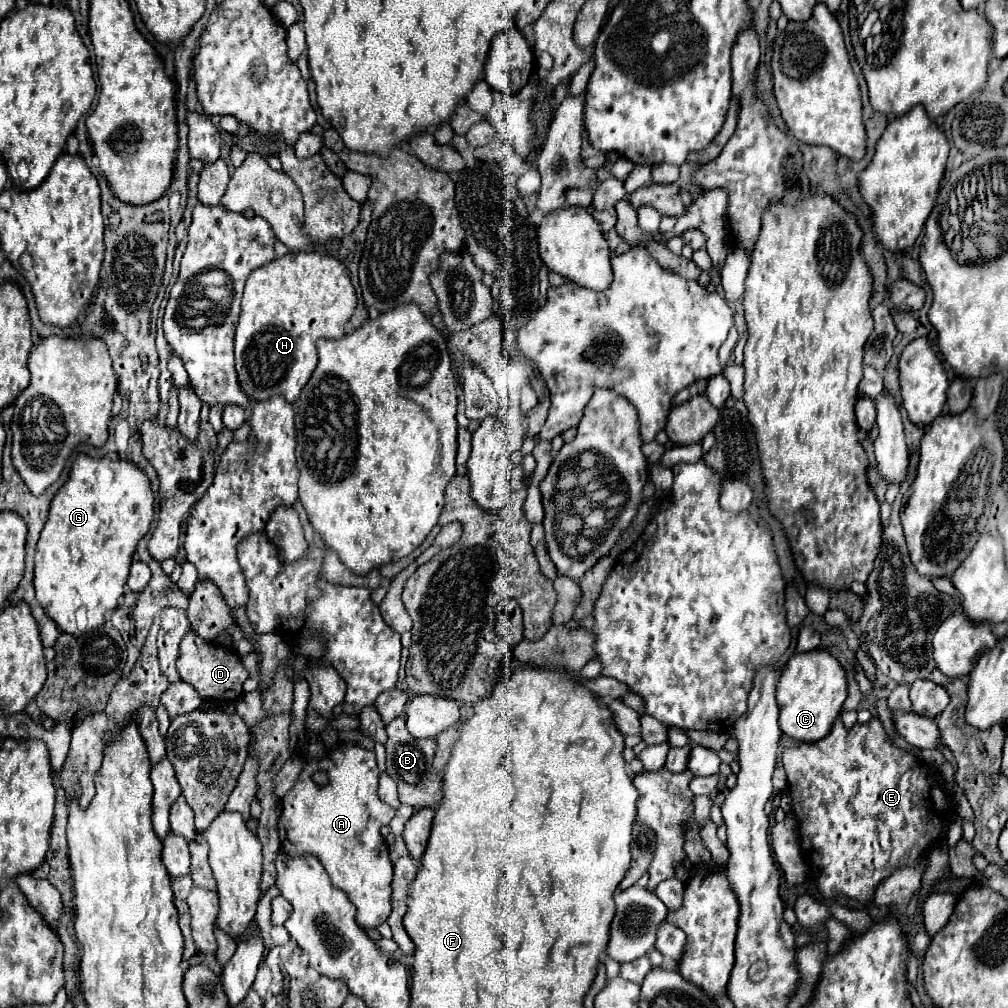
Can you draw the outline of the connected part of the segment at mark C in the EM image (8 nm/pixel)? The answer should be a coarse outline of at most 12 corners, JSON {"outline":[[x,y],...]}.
{"outline":[[826,650],[794,654],[776,686],[780,728],[828,736],[846,676]]}

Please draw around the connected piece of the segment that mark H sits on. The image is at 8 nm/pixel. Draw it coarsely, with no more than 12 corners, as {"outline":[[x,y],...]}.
{"outline":[[289,252],[248,276],[236,372],[296,402],[356,308],[346,266]]}

